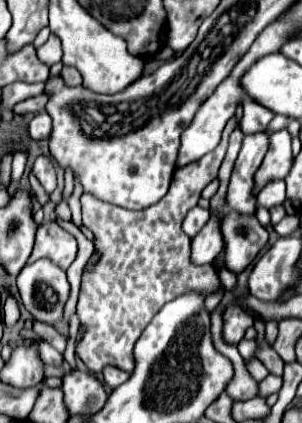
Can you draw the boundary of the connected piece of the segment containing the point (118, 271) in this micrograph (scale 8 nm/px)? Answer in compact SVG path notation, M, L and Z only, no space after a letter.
M233 116L223 130L219 146L201 160L175 170L169 192L145 210L125 210L97 200L87 192L81 194L83 226L95 234L95 250L101 254L95 268L83 274L77 302L77 314L85 326L85 336L75 352L91 372L99 374L105 366L117 366L131 372L135 366L133 346L165 302L189 290L211 294L219 288L213 266L195 266L189 260L191 238L181 230L181 222L185 214L197 206L201 190L217 178L229 134L235 126L237 120Z

